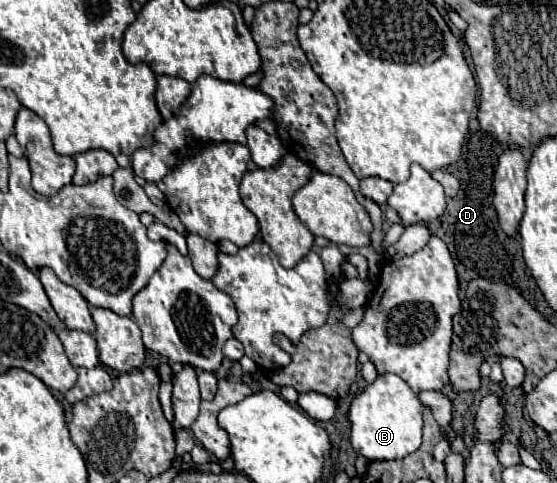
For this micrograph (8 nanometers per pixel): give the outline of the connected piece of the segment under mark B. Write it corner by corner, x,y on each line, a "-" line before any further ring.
381,374
361,388
349,404
351,446
367,460
401,460
421,446
423,404
417,394
397,376

